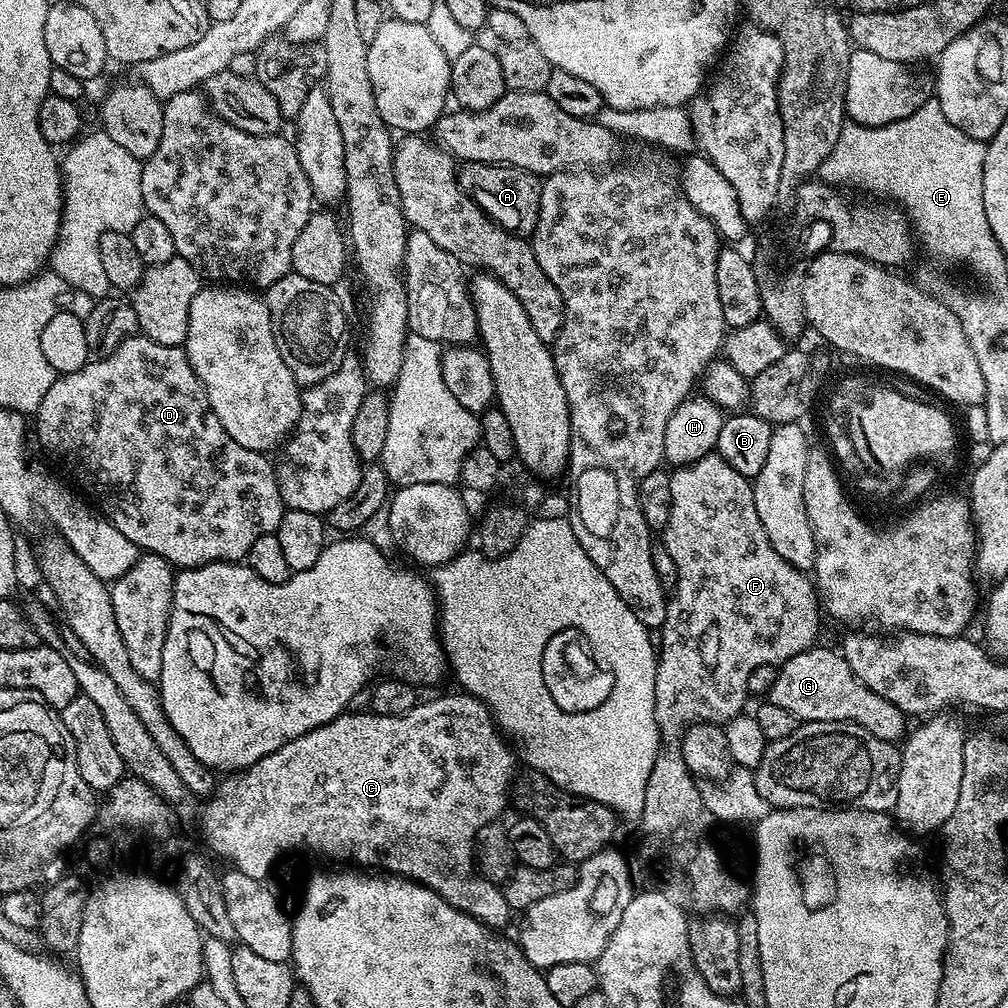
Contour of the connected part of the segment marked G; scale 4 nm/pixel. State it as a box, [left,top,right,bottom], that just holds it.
[766,646,906,741]

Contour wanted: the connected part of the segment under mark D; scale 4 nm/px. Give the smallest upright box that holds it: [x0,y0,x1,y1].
[34,334,286,569]

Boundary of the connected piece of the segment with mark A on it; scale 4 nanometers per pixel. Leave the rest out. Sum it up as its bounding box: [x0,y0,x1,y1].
[458,160,541,237]

